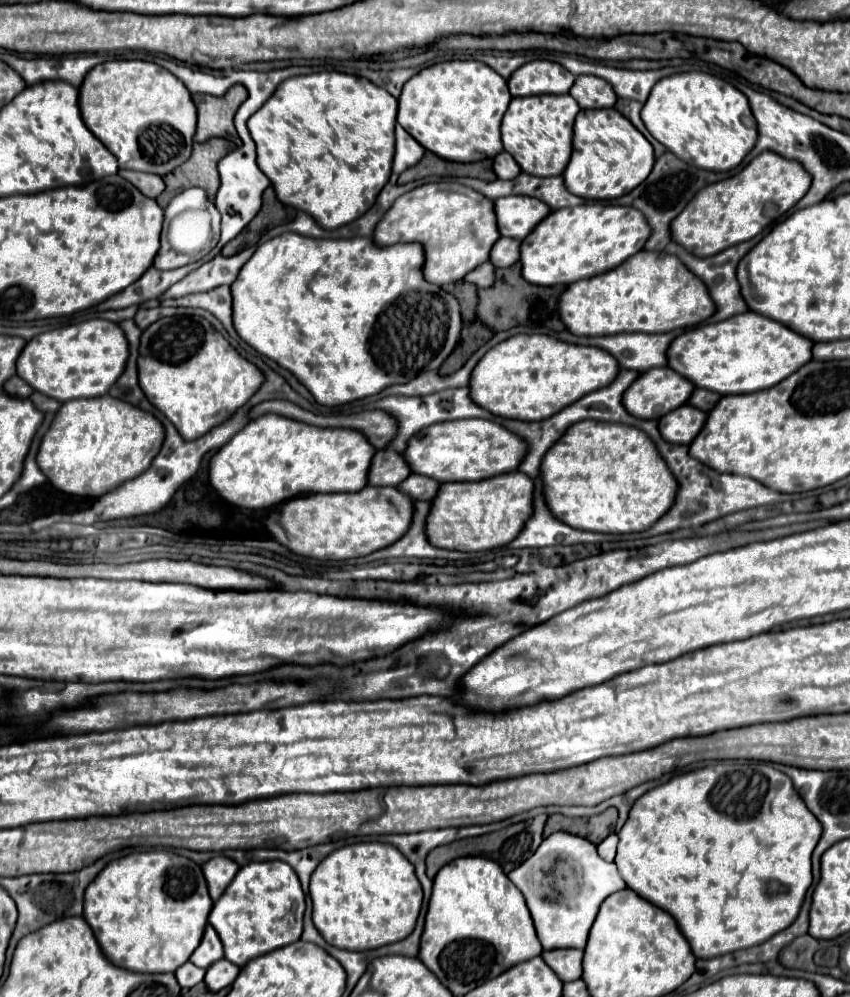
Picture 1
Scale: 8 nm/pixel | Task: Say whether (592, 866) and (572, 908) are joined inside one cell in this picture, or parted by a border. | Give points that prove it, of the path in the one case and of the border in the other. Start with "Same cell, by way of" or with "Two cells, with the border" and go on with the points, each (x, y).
Same cell, by way of (597, 894)

